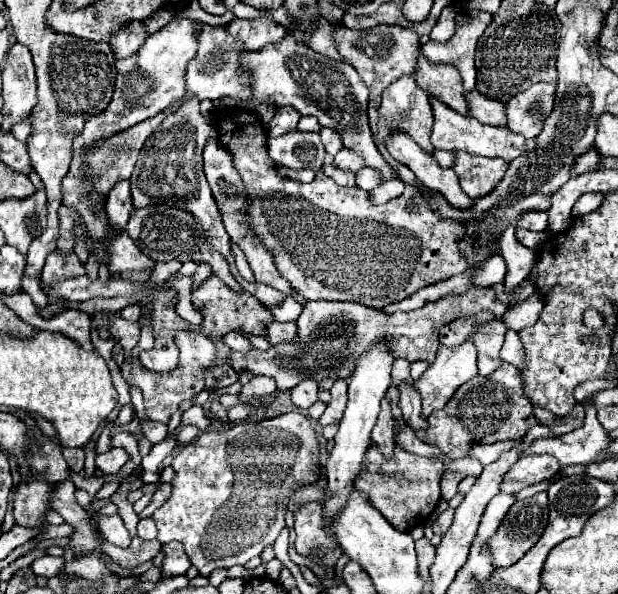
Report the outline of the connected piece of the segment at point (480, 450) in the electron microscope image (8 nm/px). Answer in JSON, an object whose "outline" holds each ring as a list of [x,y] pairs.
{"outline":[[[523,439],[519,441],[499,441],[499,443],[491,443],[491,445],[475,445],[471,447],[471,451],[467,453],[467,457],[477,459],[483,467],[493,463],[495,459],[499,459],[499,455],[503,455],[503,451],[511,451],[511,447],[517,447]]]}

